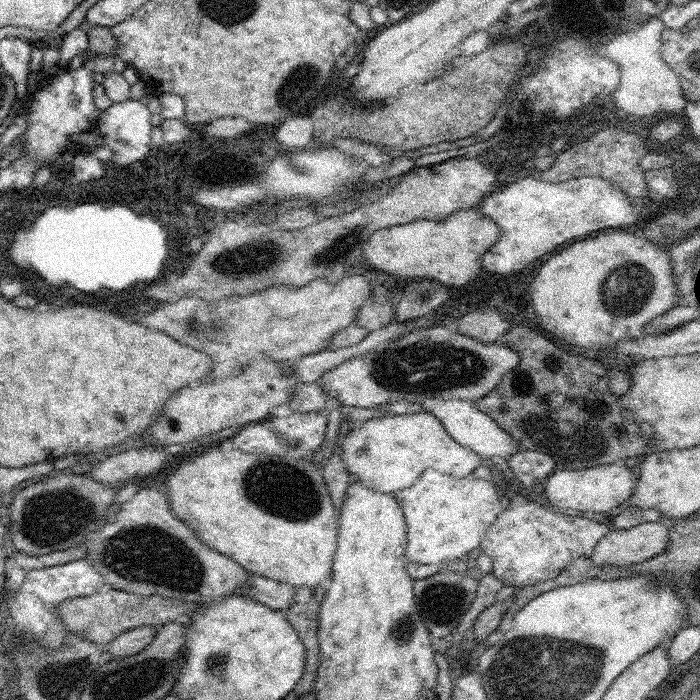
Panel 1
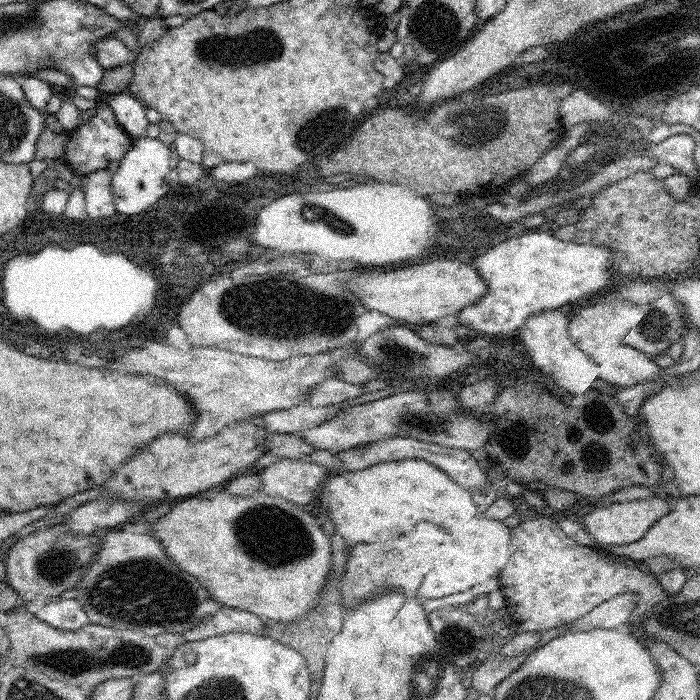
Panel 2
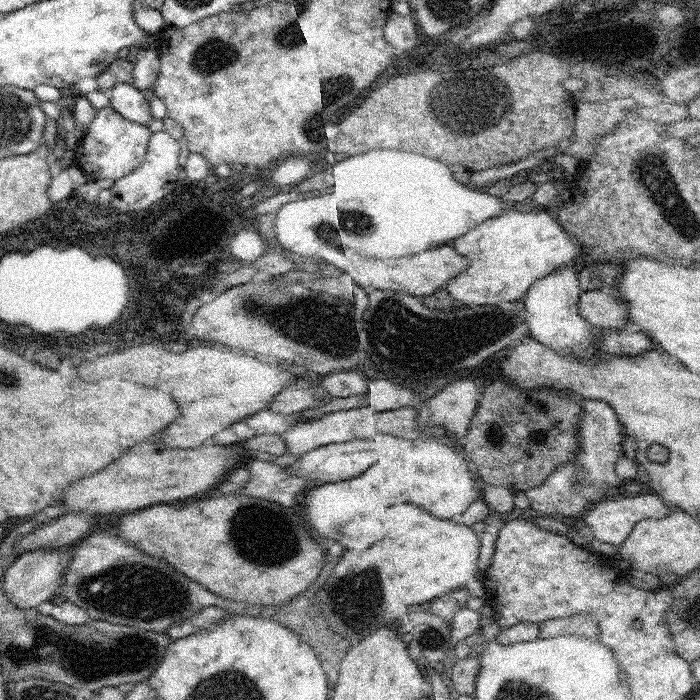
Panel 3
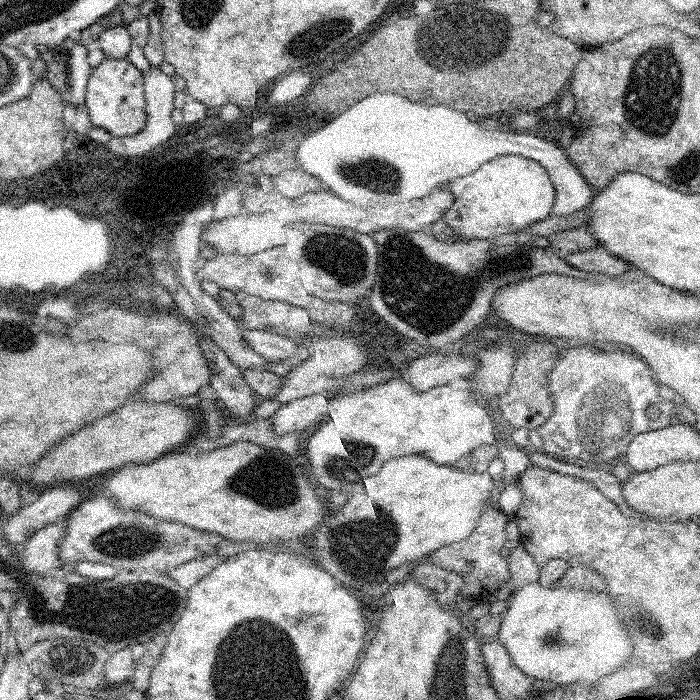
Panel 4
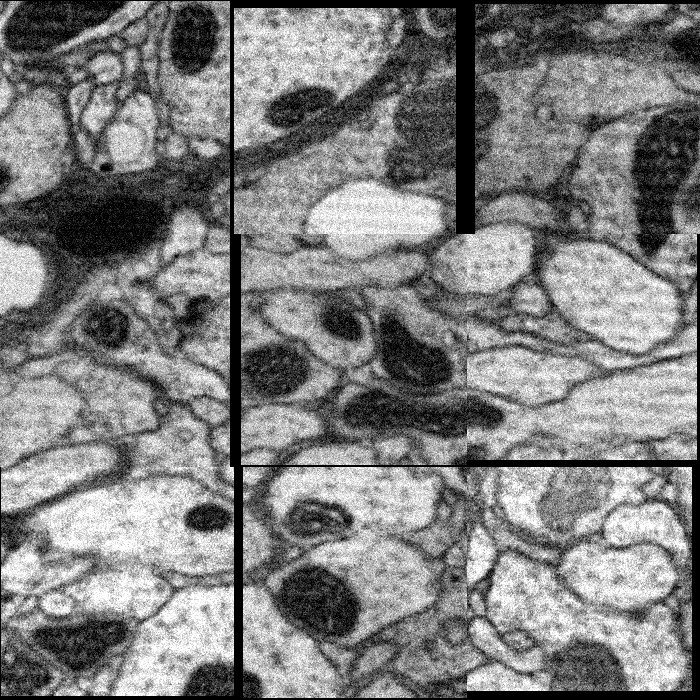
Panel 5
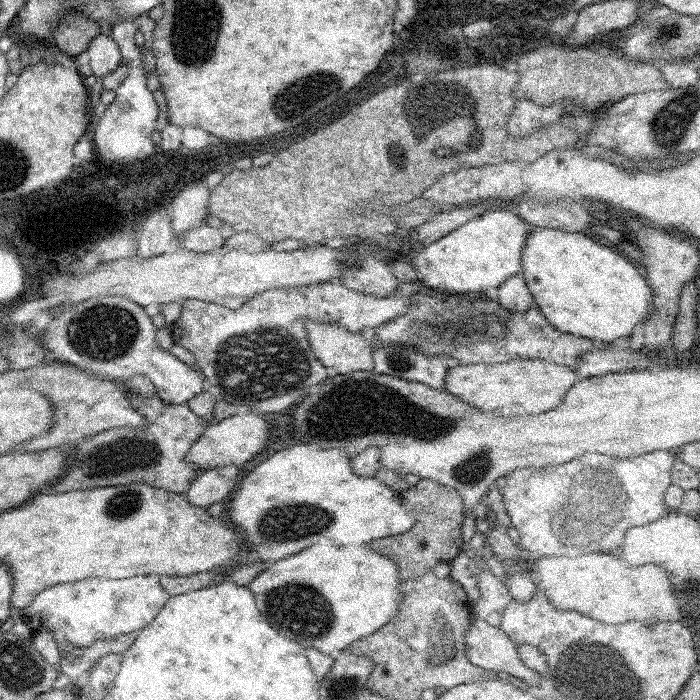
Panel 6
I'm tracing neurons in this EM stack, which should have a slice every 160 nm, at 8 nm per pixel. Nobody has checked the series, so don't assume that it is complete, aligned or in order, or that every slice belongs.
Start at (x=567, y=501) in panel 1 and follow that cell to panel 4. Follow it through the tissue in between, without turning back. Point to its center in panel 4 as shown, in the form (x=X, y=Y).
(x=677, y=442)

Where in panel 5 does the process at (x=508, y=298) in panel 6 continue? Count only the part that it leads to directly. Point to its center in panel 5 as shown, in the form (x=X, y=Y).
(x=529, y=298)

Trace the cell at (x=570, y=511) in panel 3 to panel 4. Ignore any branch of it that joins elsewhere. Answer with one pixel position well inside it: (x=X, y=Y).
(x=600, y=399)

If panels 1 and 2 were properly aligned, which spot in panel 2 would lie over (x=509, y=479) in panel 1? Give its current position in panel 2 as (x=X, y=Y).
(x=538, y=511)

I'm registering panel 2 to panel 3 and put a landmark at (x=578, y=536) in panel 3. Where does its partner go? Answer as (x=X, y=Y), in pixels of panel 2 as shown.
(x=590, y=538)

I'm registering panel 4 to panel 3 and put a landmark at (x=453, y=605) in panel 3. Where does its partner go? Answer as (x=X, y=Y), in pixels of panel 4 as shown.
(x=485, y=545)

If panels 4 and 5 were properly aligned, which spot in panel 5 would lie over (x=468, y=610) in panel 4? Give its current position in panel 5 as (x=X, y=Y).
(x=444, y=678)

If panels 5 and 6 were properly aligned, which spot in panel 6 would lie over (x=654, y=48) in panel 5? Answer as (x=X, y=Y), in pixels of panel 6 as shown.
(x=646, y=45)

